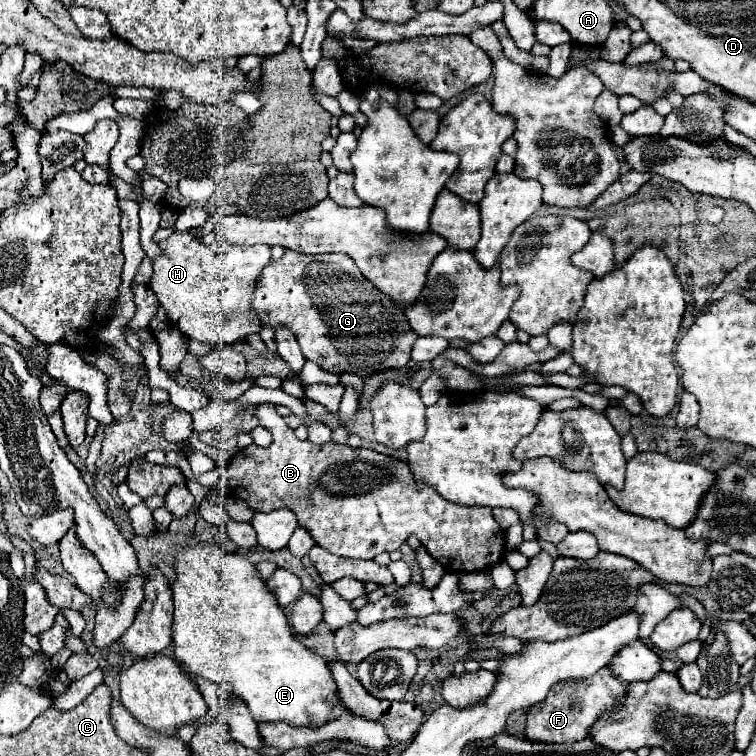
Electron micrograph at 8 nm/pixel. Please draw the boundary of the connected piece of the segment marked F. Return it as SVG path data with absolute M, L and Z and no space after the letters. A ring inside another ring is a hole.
M609 667L601 669L593 679L583 683L561 681L553 685L543 703L537 703L527 709L525 721L525 739L541 743L565 743L573 745L587 737L587 729L597 721L597 717L607 709L617 709L625 697L627 683L611 677Z

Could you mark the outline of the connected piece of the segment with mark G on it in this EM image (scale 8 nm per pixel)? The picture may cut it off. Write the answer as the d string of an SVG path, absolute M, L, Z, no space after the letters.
M285 251L280 260L269 261L269 265L263 269L263 277L253 291L253 299L255 311L263 325L271 329L291 329L303 349L303 355L317 363L323 371L337 375L353 373L367 379L369 375L385 369L403 369L411 359L411 347L417 333L413 333L403 309L389 295L381 293L373 283L369 283L349 255L303 255Z

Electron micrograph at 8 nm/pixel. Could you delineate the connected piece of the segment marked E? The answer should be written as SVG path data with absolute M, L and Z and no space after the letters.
M197 543L177 553L173 569L177 579L171 585L175 603L171 631L175 657L189 677L199 675L223 689L231 689L243 699L259 723L283 719L293 727L319 727L337 717L337 707L331 709L331 705L325 703L325 697L335 691L335 681L327 663L295 639L283 609L249 559L215 543Z

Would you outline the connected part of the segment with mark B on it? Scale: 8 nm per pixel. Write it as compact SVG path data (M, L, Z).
M257 405L257 417L263 427L273 435L273 445L261 449L249 445L235 453L227 465L227 481L231 495L243 499L253 511L269 513L273 509L287 507L297 515L301 527L309 531L313 541L329 553L353 559L373 559L383 551L399 549L411 535L415 535L423 547L437 559L447 571L483 571L497 565L503 559L505 535L499 523L491 515L491 507L463 507L445 501L435 489L415 483L405 461L375 453L371 449L353 449L349 445L313 445L311 441L299 441L285 419L275 411L275 405Z

